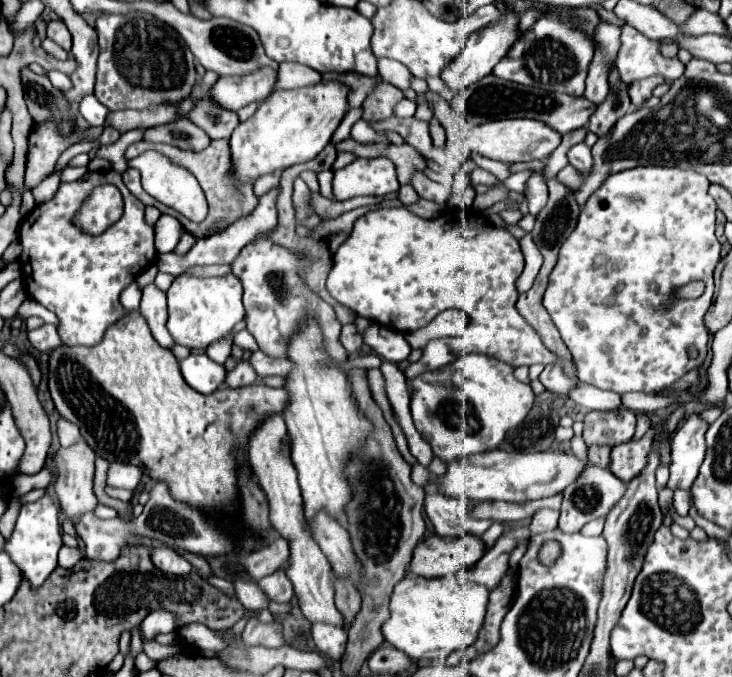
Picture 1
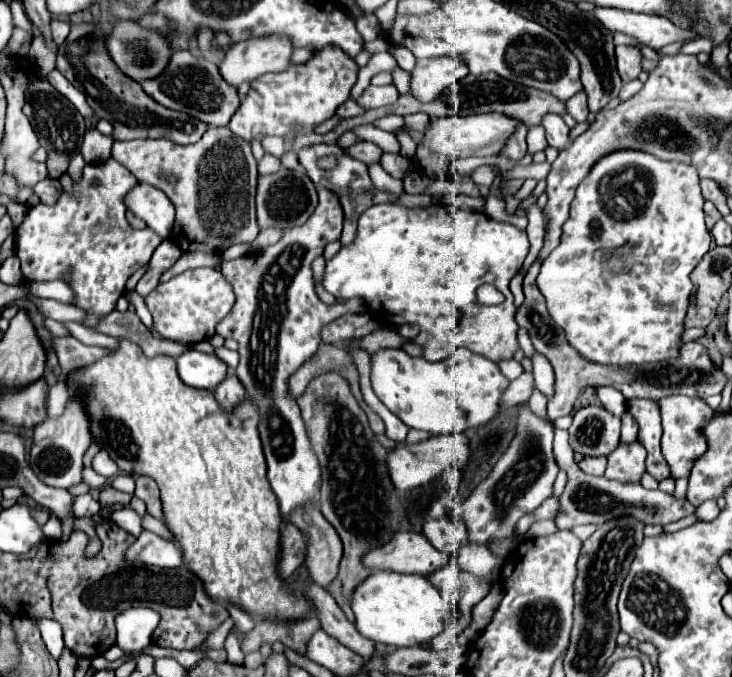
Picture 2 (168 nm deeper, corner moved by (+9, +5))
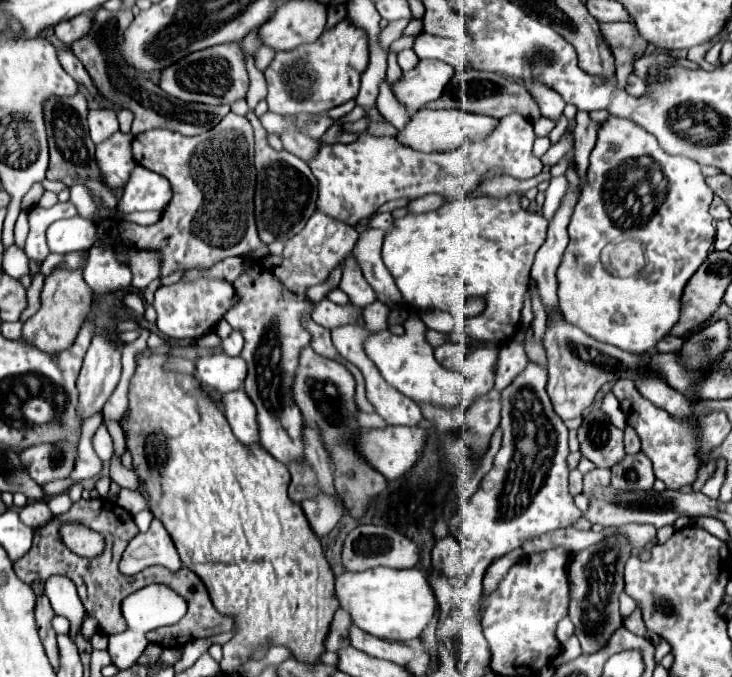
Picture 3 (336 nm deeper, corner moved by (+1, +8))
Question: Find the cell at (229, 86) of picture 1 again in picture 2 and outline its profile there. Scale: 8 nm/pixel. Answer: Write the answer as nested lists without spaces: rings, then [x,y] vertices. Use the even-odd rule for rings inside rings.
[[[271,35],[271,39],[245,39],[235,43],[235,47],[227,49],[225,61],[219,63],[221,75],[231,83],[233,87],[239,87],[243,81],[253,81],[263,73],[269,71],[285,71],[291,63],[291,39],[279,39],[279,35]]]

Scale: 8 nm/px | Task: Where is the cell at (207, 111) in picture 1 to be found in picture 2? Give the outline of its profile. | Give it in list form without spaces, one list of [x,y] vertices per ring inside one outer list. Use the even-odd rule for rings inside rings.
[[[189,51],[173,53],[171,63],[167,63],[167,71],[163,71],[163,75],[159,75],[155,79],[145,79],[143,89],[163,107],[169,107],[175,111],[185,111],[187,115],[193,115],[193,117],[201,119],[203,123],[215,125],[215,127],[227,125],[241,103],[237,89],[231,87],[219,75],[219,65],[205,57],[191,55]]]

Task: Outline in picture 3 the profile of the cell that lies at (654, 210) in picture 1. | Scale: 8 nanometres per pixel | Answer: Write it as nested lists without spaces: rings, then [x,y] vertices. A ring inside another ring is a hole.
[[[609,116],[601,126],[597,144],[591,152],[591,164],[587,170],[587,182],[581,190],[579,202],[571,216],[569,224],[569,246],[563,254],[563,260],[557,268],[559,282],[559,308],[567,322],[581,328],[591,338],[617,346],[625,352],[647,354],[657,342],[671,334],[671,328],[681,314],[681,296],[689,278],[705,262],[713,240],[715,226],[709,216],[709,204],[713,192],[701,174],[701,166],[687,156],[667,154],[655,136],[639,128],[635,122]],[[647,158],[647,172],[639,170],[639,160]],[[623,238],[639,240],[645,250],[645,268],[629,278],[617,278],[605,274],[599,254],[605,244],[617,242]]]

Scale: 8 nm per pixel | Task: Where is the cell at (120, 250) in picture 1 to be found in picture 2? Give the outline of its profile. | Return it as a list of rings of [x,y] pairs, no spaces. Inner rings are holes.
[[[113,157],[101,163],[87,163],[83,168],[83,181],[75,185],[75,195],[63,193],[57,205],[39,203],[31,207],[15,231],[15,253],[21,259],[25,279],[53,281],[61,279],[63,273],[71,273],[71,289],[77,295],[75,305],[89,313],[85,319],[87,327],[93,327],[101,315],[115,309],[117,299],[125,293],[127,279],[139,269],[135,265],[147,265],[163,241],[151,229],[133,231],[125,219],[123,197],[135,183],[135,175]],[[89,203],[95,203],[95,211]]]

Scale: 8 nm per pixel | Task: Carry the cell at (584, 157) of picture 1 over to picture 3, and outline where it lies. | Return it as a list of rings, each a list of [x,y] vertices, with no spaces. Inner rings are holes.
[[[529,84],[527,90],[535,96],[539,108],[541,108],[541,114],[553,122],[559,122],[559,118],[563,116],[563,108],[565,108],[565,102],[559,94],[555,94],[555,90],[543,86],[543,84]]]

